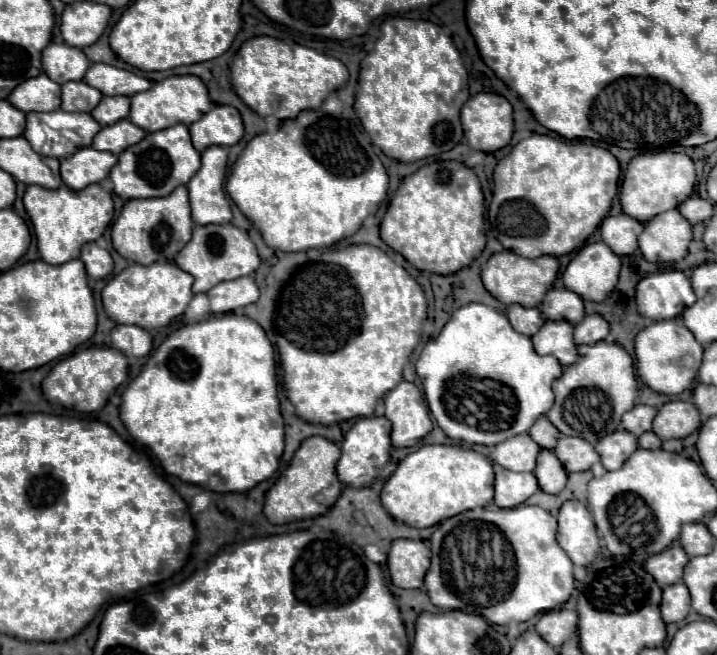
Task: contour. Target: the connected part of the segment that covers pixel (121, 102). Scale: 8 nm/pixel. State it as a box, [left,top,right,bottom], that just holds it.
[91,97,129,127]

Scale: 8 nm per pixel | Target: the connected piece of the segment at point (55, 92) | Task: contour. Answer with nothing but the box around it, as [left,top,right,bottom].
[7,73,61,113]

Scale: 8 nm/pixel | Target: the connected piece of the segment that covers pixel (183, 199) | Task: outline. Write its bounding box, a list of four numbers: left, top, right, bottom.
[111,187,191,265]

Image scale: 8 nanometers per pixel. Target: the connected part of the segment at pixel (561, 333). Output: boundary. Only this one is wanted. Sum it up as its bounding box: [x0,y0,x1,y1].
[531,323,577,365]

